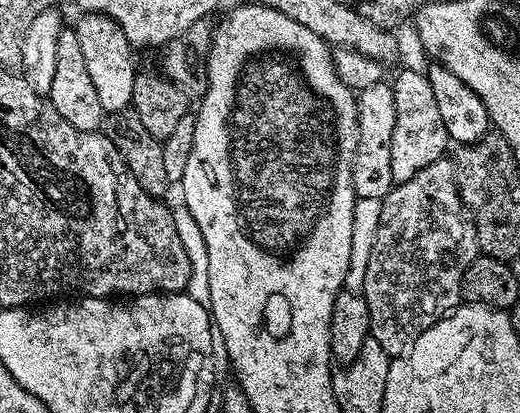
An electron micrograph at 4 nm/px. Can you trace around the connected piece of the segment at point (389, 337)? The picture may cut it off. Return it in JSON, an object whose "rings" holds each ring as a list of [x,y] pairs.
{"rings":[[[449,157],[428,164],[428,168],[420,168],[412,180],[399,182],[386,193],[382,199],[372,256],[368,256],[368,272],[364,272],[364,284],[360,287],[368,304],[371,337],[386,354],[404,354],[432,324],[446,317],[463,301],[462,277],[468,264],[472,264],[479,253],[473,221],[458,193],[456,166],[453,161],[449,162]]]}

